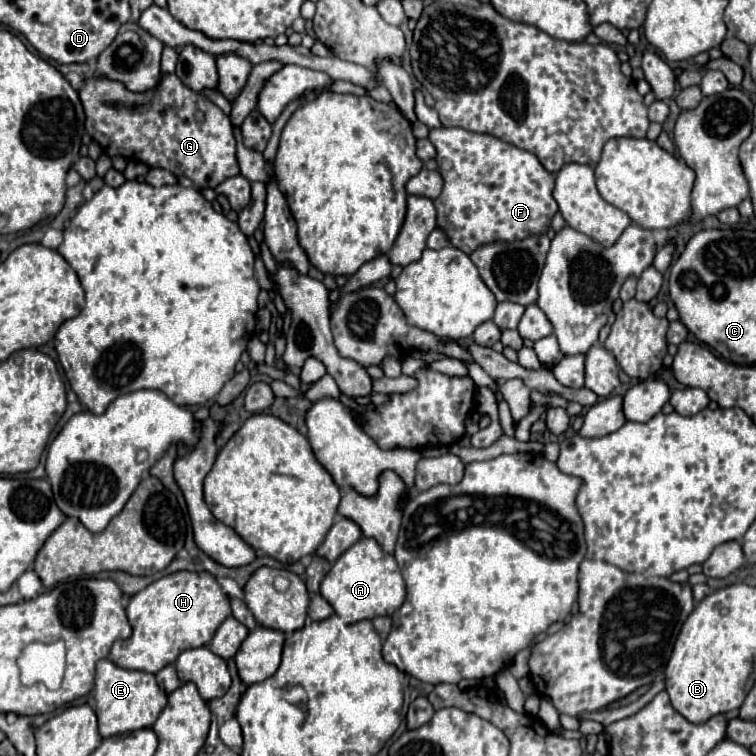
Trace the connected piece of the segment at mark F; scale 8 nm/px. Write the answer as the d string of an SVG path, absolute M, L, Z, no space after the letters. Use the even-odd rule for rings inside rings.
M432 128L428 140L438 152L436 162L444 180L444 190L440 198L434 200L438 212L438 226L446 230L450 242L456 248L470 254L478 246L494 240L512 242L536 234L546 234L552 216L558 212L558 204L552 198L554 174L550 174L534 154L510 146L508 142L502 142L500 138L494 138L490 134L476 134L464 128Z

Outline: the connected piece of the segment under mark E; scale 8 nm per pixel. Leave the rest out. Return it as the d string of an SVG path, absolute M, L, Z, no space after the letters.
M104 658L96 664L94 700L96 700L98 732L102 738L110 738L140 728L152 728L154 722L158 720L158 714L166 708L168 696L158 686L154 674L140 672L140 670L126 670Z

